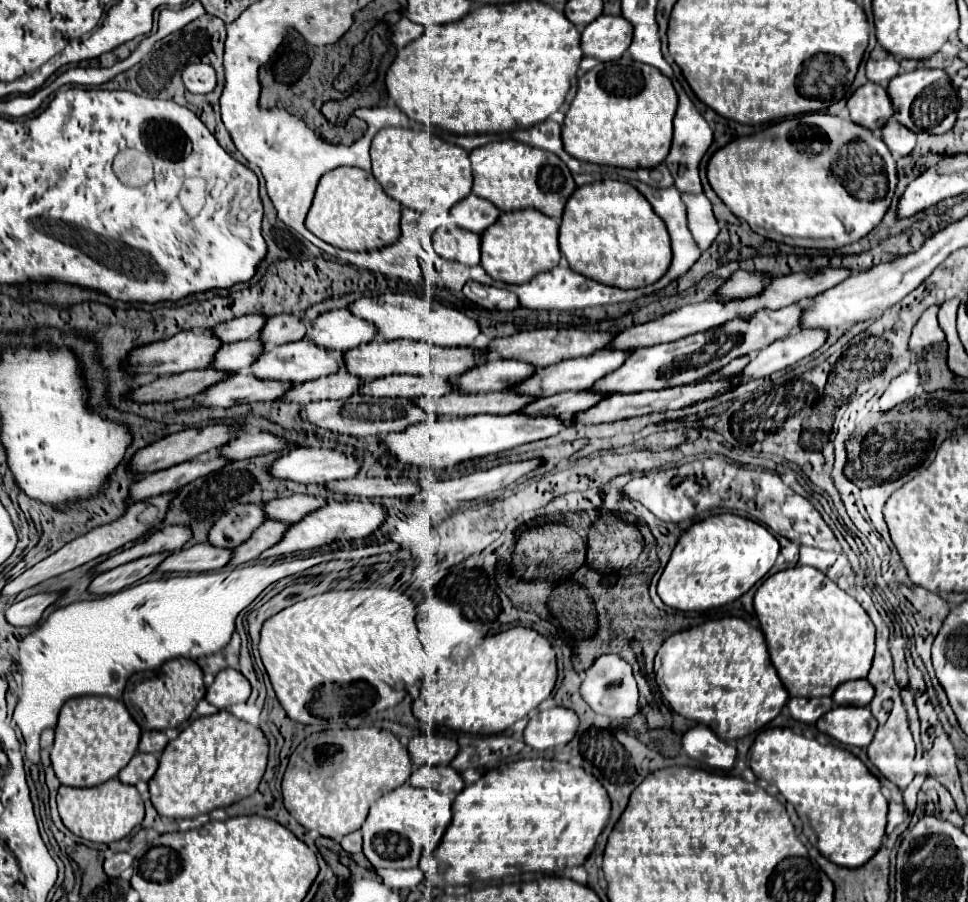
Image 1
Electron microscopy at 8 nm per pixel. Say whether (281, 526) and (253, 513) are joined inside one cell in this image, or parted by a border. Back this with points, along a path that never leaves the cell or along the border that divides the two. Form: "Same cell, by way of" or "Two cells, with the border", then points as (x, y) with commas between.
Two cells, with the border (233, 550), (239, 545), (245, 544), (245, 541), (252, 537), (255, 529), (258, 529), (266, 520)

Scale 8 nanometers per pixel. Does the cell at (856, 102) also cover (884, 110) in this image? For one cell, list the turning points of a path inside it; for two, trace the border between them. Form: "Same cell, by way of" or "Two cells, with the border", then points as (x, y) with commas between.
Same cell, by way of (865, 115), (884, 111)

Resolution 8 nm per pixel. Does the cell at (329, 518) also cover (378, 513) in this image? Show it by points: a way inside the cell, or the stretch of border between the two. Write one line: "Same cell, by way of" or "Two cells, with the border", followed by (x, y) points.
Same cell, by way of (350, 523)

